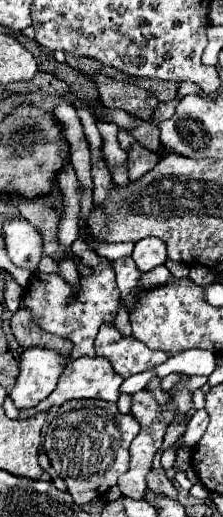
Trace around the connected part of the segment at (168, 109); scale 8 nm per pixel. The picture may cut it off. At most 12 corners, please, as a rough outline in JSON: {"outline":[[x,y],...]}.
{"outline":[[179,99],[159,103],[149,121],[158,123],[174,114]]}

